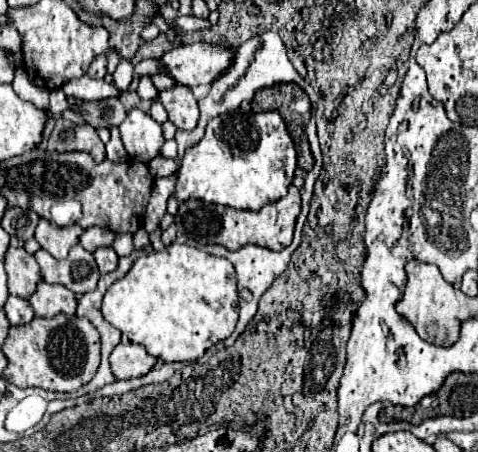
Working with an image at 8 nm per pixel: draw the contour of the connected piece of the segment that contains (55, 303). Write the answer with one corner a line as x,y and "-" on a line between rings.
39,281
39,287
27,301
37,317
55,317
57,313
73,315
77,307
75,293
71,293
67,287
51,285
45,281

